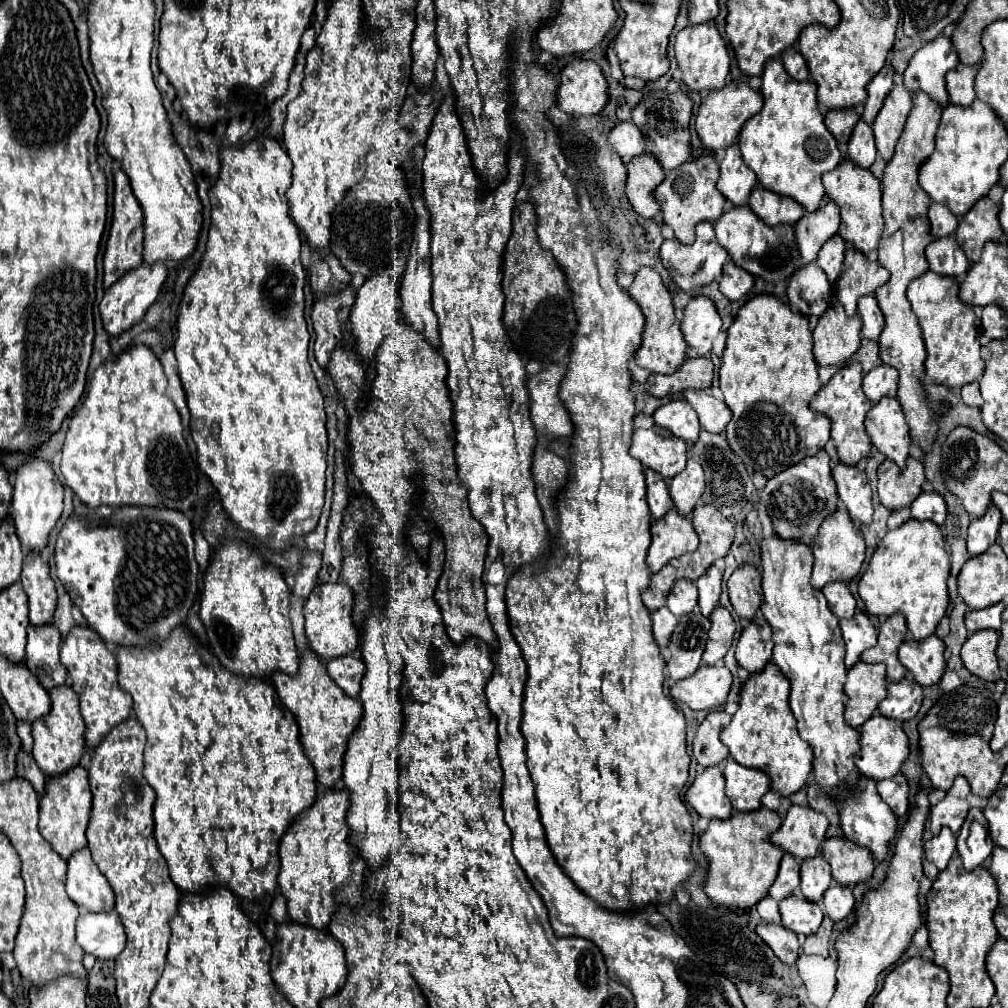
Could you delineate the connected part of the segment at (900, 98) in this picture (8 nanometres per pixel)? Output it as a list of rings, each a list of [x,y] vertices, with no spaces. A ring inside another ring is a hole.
[[[893,87],[887,99],[883,101],[883,107],[873,121],[871,129],[875,133],[875,143],[879,155],[889,161],[893,157],[895,143],[903,131],[903,125],[907,121],[907,115],[911,111],[911,95],[905,87]]]

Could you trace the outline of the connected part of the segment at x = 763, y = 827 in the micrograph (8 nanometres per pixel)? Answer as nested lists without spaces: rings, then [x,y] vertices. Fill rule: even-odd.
[[[765,807],[747,813],[733,813],[729,819],[711,819],[699,845],[709,857],[705,893],[715,905],[749,909],[767,895],[783,857],[781,847],[775,847],[769,841],[769,835],[777,831],[777,827],[781,827],[781,817]]]

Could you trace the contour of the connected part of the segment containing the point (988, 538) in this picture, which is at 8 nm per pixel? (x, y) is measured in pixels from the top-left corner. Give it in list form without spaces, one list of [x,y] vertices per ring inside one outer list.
[[[989,505],[987,513],[983,517],[977,517],[971,521],[967,531],[967,549],[971,555],[981,555],[987,551],[999,533],[1001,525],[1001,511],[997,511],[995,505]]]

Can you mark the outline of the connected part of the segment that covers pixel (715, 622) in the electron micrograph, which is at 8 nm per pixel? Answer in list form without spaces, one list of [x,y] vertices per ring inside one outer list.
[[[715,607],[715,611],[711,613],[709,619],[711,619],[711,629],[709,629],[709,639],[707,639],[705,653],[703,653],[703,663],[715,665],[717,661],[721,661],[727,655],[727,651],[733,643],[735,621],[725,607]]]

